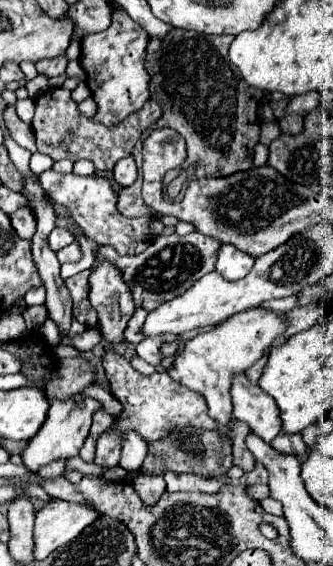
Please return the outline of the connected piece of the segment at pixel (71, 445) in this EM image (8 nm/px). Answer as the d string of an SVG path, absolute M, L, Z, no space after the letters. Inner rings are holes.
M83 395L81 401L61 401L61 399L51 399L51 407L49 407L49 413L47 413L47 421L45 425L39 429L37 437L33 437L27 445L27 449L21 453L23 457L23 463L27 469L31 471L37 471L41 465L47 465L51 463L53 459L59 459L59 457L75 457L79 455L87 435L89 435L89 427L91 427L91 417L95 411L103 409L103 405L93 399L93 397L87 397Z

